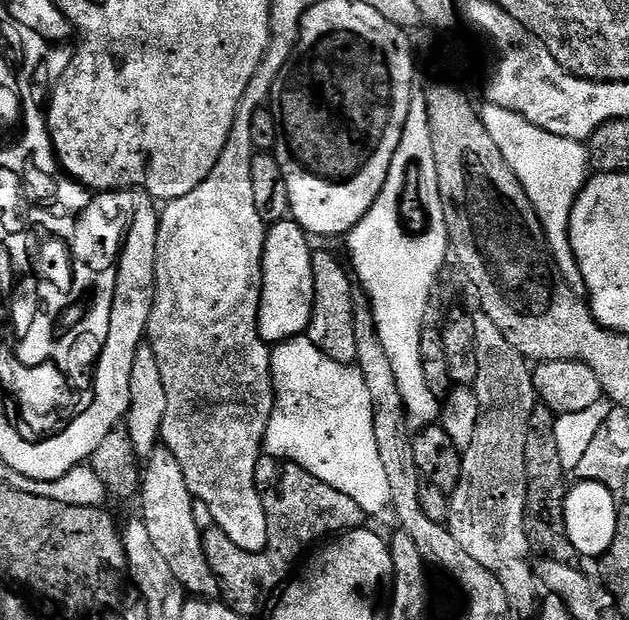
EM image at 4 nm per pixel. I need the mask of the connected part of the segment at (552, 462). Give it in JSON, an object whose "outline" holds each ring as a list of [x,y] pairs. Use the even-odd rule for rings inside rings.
{"outline":[[[537,404],[530,416],[530,429],[526,436],[528,495],[524,513],[524,534],[528,537],[529,547],[537,555],[572,564],[577,561],[578,555],[566,532],[564,501],[570,486],[569,483],[564,483],[566,472],[562,468],[562,456],[558,456],[558,440],[554,436],[556,419],[557,415],[542,404]]]}

